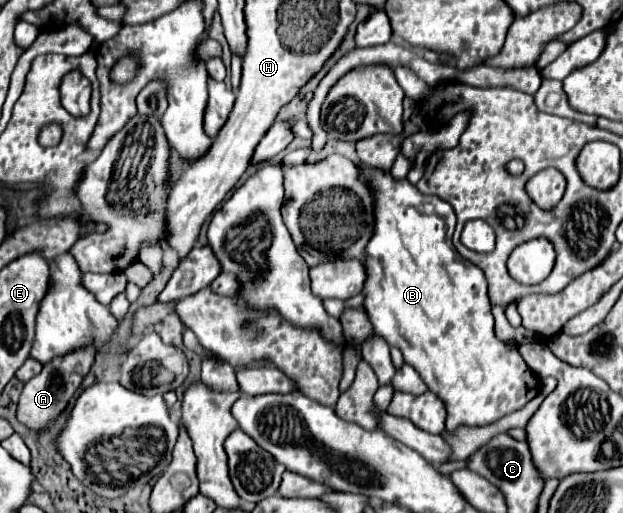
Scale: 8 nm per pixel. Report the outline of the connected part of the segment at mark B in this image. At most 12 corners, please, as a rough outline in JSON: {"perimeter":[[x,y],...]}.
{"perimeter":[[409,180],[375,192],[365,310],[441,396],[447,430],[539,392],[495,336],[455,214]]}

